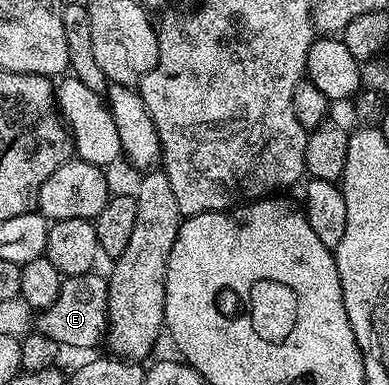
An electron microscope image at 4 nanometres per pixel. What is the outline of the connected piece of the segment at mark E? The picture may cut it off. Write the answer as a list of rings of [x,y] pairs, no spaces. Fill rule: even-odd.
[[[100,272],[80,274],[77,278],[65,277],[60,283],[60,295],[50,308],[35,315],[35,333],[50,336],[62,348],[73,346],[76,350],[88,350],[101,345],[108,329],[108,279]]]

